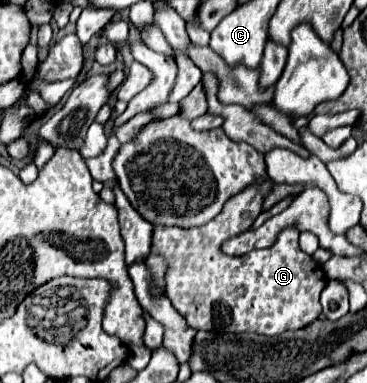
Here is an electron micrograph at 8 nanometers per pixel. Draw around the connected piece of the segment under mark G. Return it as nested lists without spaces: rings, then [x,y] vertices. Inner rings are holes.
[[[243,190],[243,194],[231,198],[231,202],[223,206],[221,214],[205,226],[191,230],[179,230],[175,226],[155,226],[155,246],[151,246],[151,254],[167,258],[167,298],[191,328],[209,332],[257,332],[265,336],[279,336],[285,330],[305,328],[321,314],[319,294],[327,284],[327,278],[323,268],[319,266],[317,270],[317,262],[299,248],[297,230],[283,230],[275,246],[267,250],[255,250],[245,256],[225,256],[219,250],[223,240],[237,236],[239,232],[245,232],[257,216],[259,198],[255,198],[255,190]]]

